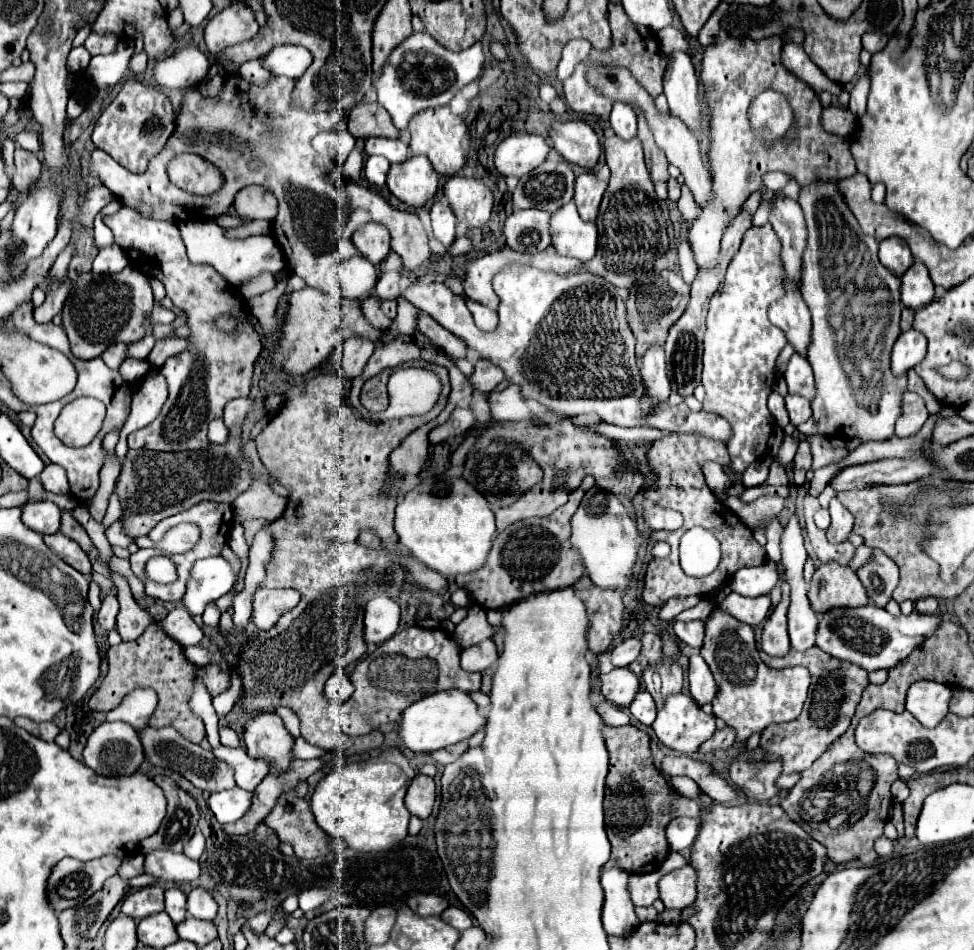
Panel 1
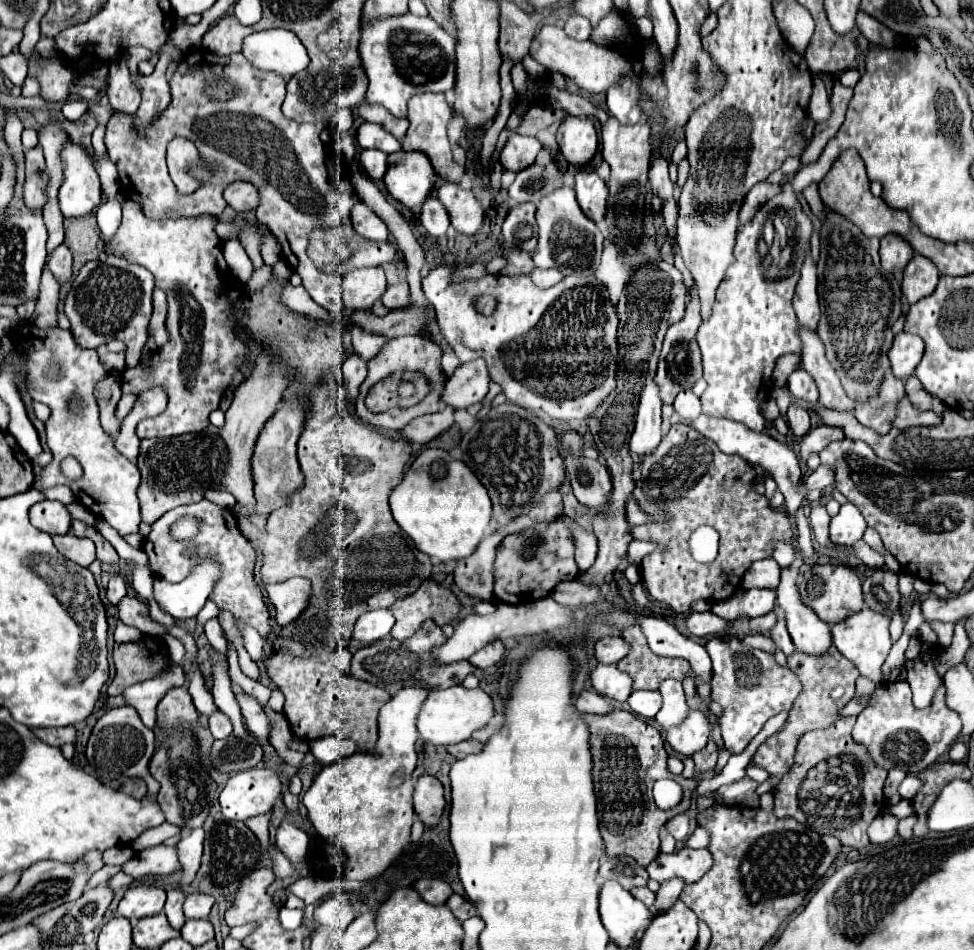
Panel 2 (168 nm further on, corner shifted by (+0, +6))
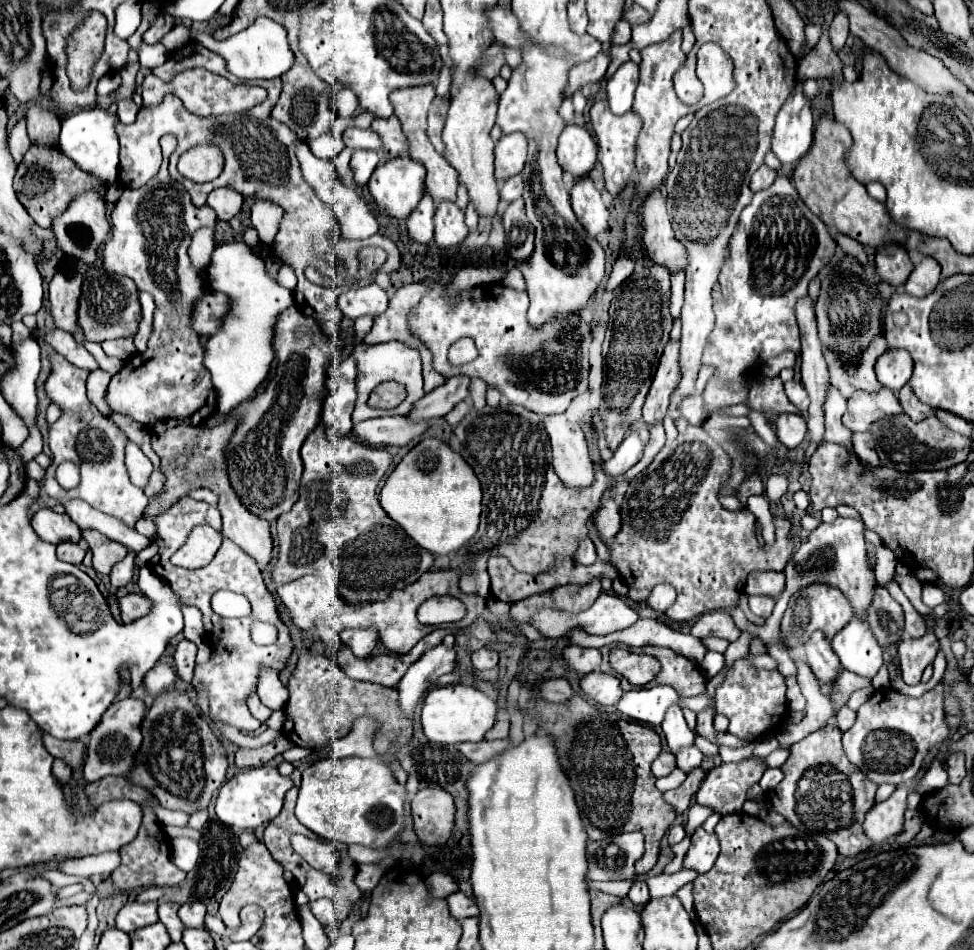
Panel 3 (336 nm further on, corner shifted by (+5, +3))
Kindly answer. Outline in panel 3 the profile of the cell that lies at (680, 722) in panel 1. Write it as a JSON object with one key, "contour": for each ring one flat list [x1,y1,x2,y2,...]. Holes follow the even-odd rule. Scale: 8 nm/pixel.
{"contour":[[693,743,689,747,681,747,677,753,677,767,683,769,685,773,689,773,689,769,693,769,693,765,701,765,701,759,703,759,703,753,699,751,699,747]]}

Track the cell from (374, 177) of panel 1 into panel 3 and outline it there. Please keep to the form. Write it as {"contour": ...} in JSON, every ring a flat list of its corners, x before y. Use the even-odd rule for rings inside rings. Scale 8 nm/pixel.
{"contour":[[355,151,353,159,351,159,355,183,367,185,367,181,371,179,377,165,379,165,379,155,375,151]]}

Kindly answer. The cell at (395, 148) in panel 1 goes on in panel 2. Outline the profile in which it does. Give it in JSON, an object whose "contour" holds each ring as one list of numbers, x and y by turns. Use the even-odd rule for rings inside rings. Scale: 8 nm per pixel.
{"contour":[[362,122,356,134,356,142,360,144,360,148,376,148,386,154,402,150,402,144,390,132,372,122]]}

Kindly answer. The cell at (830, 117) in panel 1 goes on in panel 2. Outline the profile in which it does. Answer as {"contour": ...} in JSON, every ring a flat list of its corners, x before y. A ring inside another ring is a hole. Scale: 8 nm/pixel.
{"contour":[[814,80,814,94,810,96,810,116,816,122,824,122,830,116,828,92,820,80]]}

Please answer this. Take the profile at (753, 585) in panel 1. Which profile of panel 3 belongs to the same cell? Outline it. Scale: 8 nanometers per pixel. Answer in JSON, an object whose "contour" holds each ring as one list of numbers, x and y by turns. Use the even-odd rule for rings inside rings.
{"contour":[[755,571,745,581,747,595,771,595,777,597,785,585,785,575,779,571]]}

